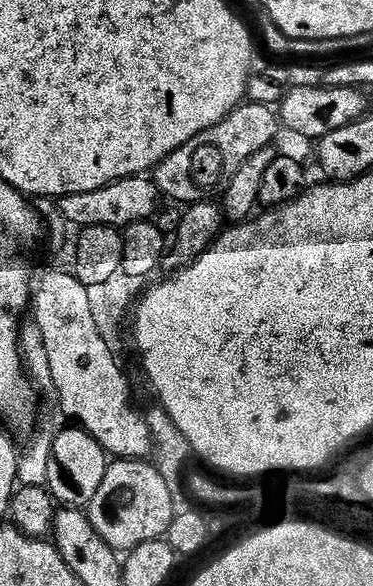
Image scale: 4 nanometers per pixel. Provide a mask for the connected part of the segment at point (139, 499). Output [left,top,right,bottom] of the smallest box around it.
[87,459,175,554]

